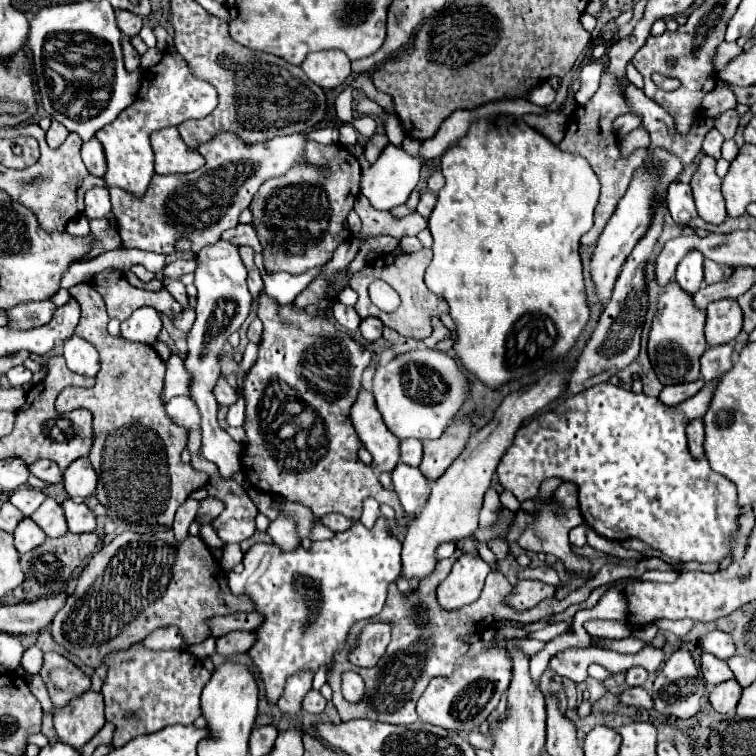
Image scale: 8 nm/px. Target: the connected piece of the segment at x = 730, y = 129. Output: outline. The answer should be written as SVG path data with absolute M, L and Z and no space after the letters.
M730 110L730 112L724 112L720 116L714 118L716 122L716 130L722 132L722 136L725 139L732 139L732 136L736 134L736 128L738 128L738 112L736 110Z

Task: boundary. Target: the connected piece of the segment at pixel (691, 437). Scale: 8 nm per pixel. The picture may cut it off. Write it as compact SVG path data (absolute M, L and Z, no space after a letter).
M700 418L692 420L688 426L686 426L686 436L688 436L688 448L690 448L690 454L694 458L704 458L704 448L702 448L702 442L704 442L704 422Z

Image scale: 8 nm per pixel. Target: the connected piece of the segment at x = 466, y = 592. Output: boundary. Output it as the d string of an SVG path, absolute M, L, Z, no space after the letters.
M462 554L454 562L454 568L448 574L448 578L436 590L438 604L444 610L458 610L476 602L484 588L488 572L490 566L482 558Z

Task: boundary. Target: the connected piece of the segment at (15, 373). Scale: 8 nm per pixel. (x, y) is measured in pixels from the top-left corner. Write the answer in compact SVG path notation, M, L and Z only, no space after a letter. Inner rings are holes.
M20 364L20 366L14 366L6 376L8 376L8 380L10 380L12 386L22 386L22 384L28 384L34 374L26 366Z

